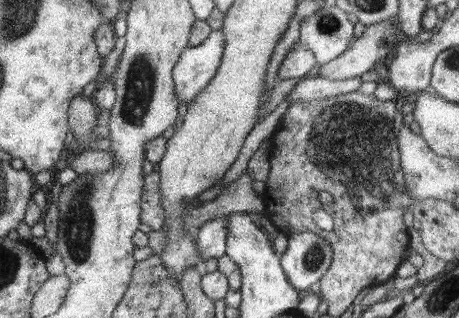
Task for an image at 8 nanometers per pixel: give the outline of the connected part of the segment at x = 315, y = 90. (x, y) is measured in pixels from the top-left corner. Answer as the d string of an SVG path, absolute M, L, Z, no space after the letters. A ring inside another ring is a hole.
M360 76L348 80L330 80L328 77L302 78L288 92L288 100L312 102L327 99L342 94L348 94L358 90L362 84Z

